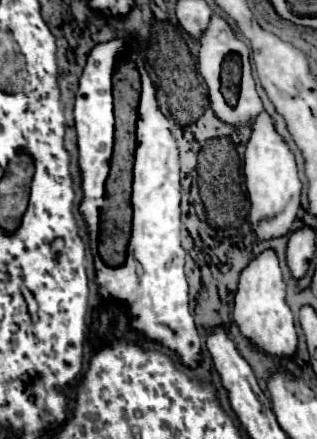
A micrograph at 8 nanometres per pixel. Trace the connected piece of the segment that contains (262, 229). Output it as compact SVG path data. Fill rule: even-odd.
M265 110L251 120L251 138L247 142L243 170L245 170L247 194L251 202L249 220L255 234L261 240L289 234L299 210L301 180L295 164L295 154L291 152L283 136L275 130L275 122Z

